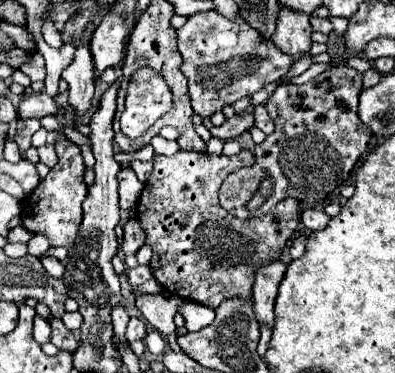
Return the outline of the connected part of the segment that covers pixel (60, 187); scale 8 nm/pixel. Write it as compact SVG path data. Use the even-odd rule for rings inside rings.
M59 136L55 140L55 152L59 156L59 162L49 170L49 174L39 182L39 186L21 202L21 224L33 234L47 236L51 246L71 248L83 218L81 204L87 196L87 184L83 182L85 164L81 148L69 142L65 136Z

